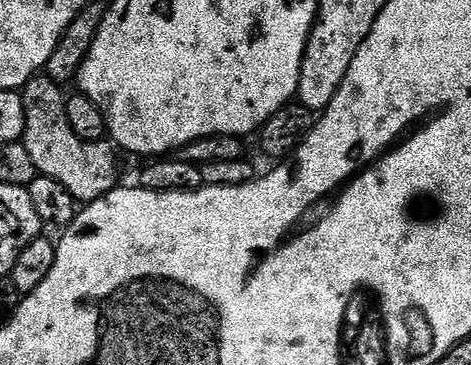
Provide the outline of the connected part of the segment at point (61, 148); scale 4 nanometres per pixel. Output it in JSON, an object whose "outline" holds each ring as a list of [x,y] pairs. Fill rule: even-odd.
{"outline":[[[36,75],[23,85],[20,96],[24,103],[24,131],[20,141],[24,151],[32,155],[39,174],[56,179],[79,203],[99,201],[113,189],[119,188],[118,157],[115,146],[109,140],[85,141],[72,131],[66,110],[67,94],[61,93],[59,82],[45,75]]]}

